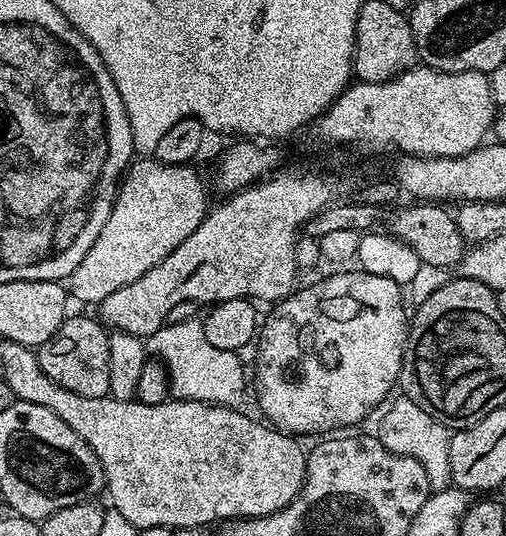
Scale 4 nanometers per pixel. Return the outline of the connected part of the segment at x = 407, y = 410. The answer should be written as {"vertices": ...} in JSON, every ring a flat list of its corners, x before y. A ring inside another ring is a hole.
{"vertices":[[404,396,397,397,384,407,385,415,381,418,381,427,375,430,376,437,381,439,385,449,399,456,409,456,411,460,417,460,419,464,423,464,423,472,427,472,430,491,450,489,453,477,449,455,451,437,449,427,439,424,435,416,423,412,423,408,419,408,419,404,415,404,411,399]]}

